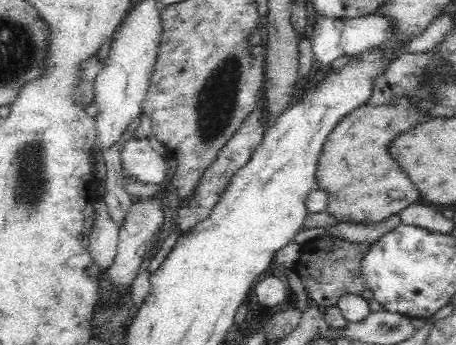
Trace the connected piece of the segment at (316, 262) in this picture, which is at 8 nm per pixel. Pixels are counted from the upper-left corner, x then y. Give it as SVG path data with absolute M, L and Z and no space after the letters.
M324 233L301 245L300 258L293 270L302 278L302 286L315 305L321 309L336 306L338 298L343 294L362 292L365 289L361 262L370 247L368 242L352 243L336 235Z

